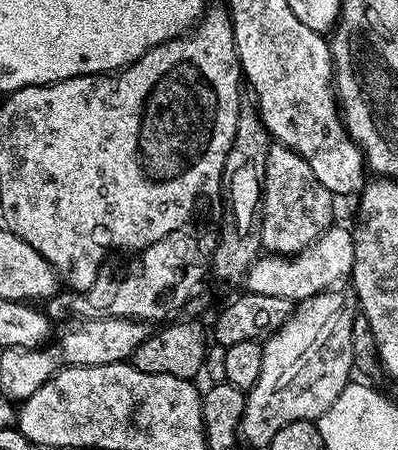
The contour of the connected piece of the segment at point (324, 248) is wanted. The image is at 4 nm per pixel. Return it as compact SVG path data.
M333 224L319 234L305 250L297 254L285 256L283 254L265 253L256 259L244 275L242 282L247 293L262 296L282 296L286 300L298 303L304 302L310 296L320 294L324 290L331 290L337 284L349 277L354 268L354 240L352 231L346 225Z

